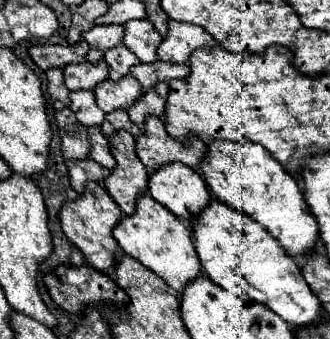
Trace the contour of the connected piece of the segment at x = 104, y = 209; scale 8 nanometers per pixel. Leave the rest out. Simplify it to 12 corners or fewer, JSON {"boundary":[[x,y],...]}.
{"boundary":[[88,183],[60,211],[66,237],[100,273],[116,267],[122,211]]}

